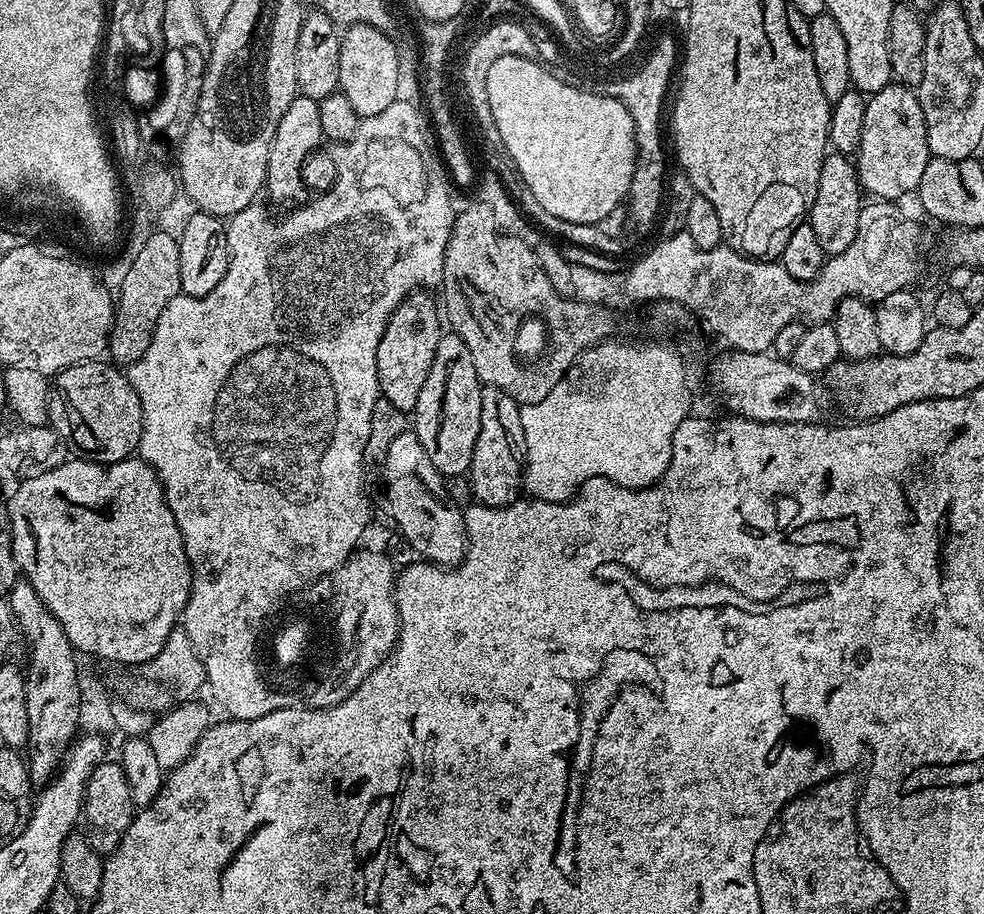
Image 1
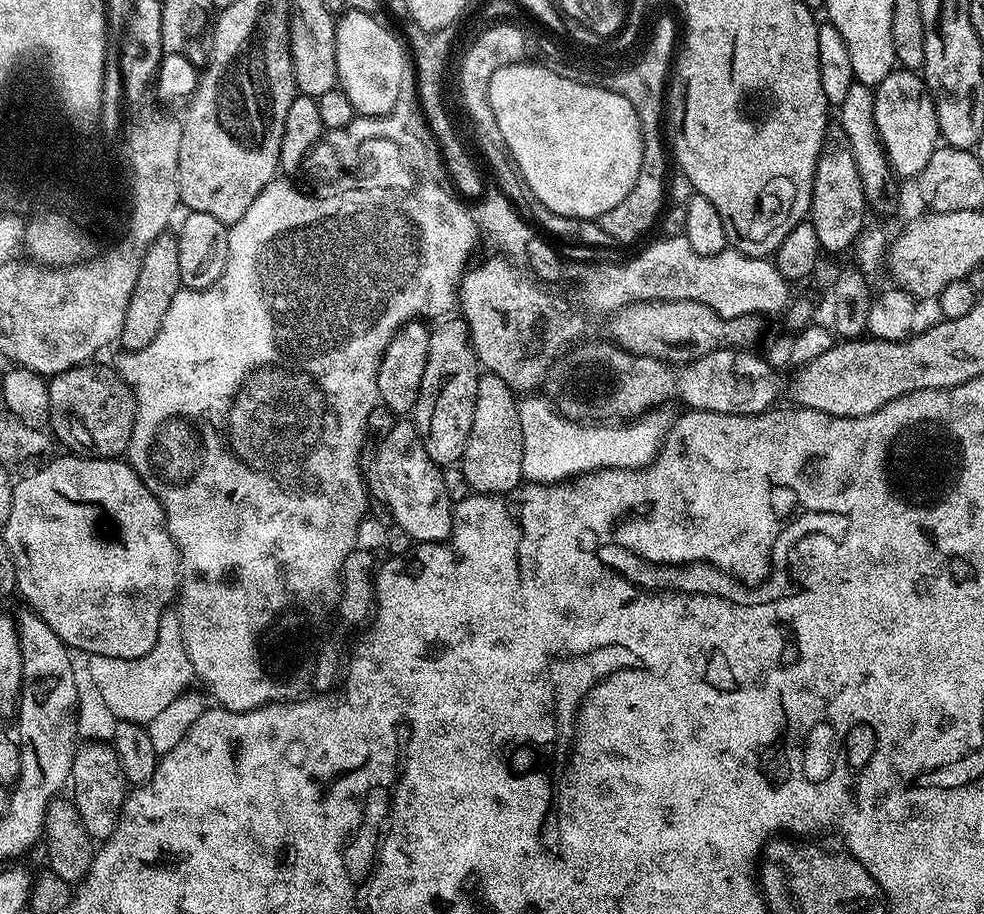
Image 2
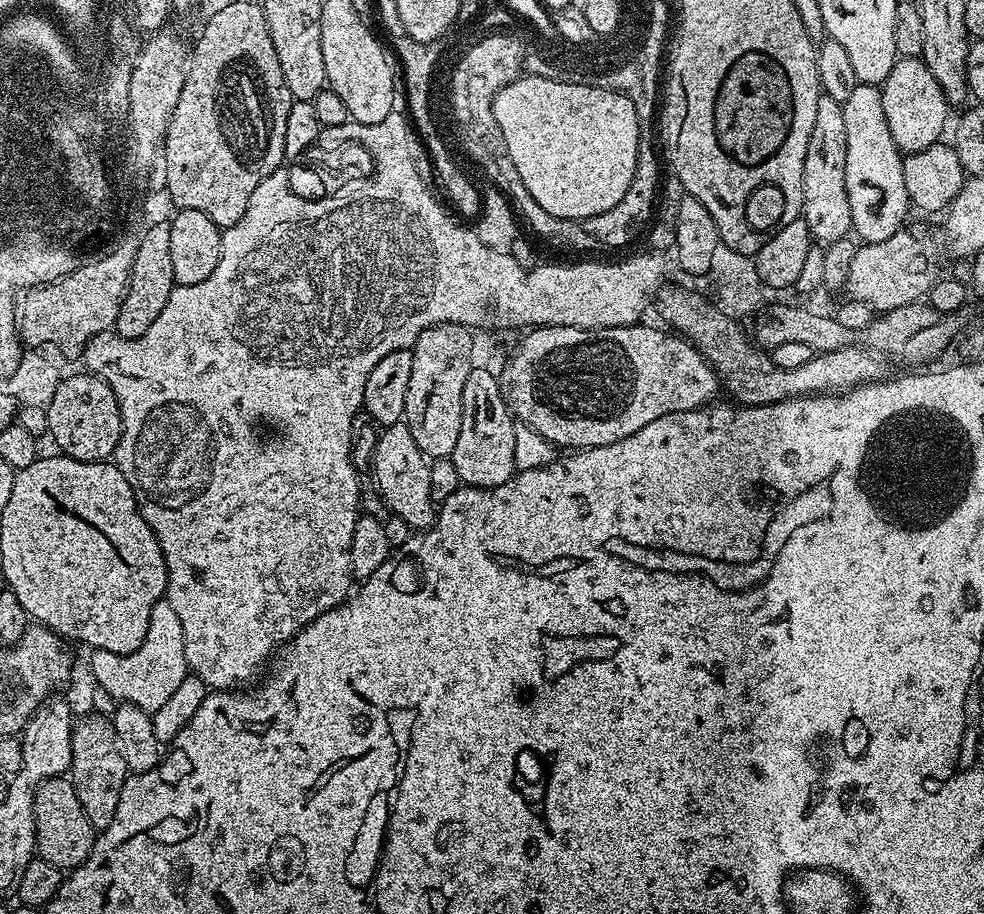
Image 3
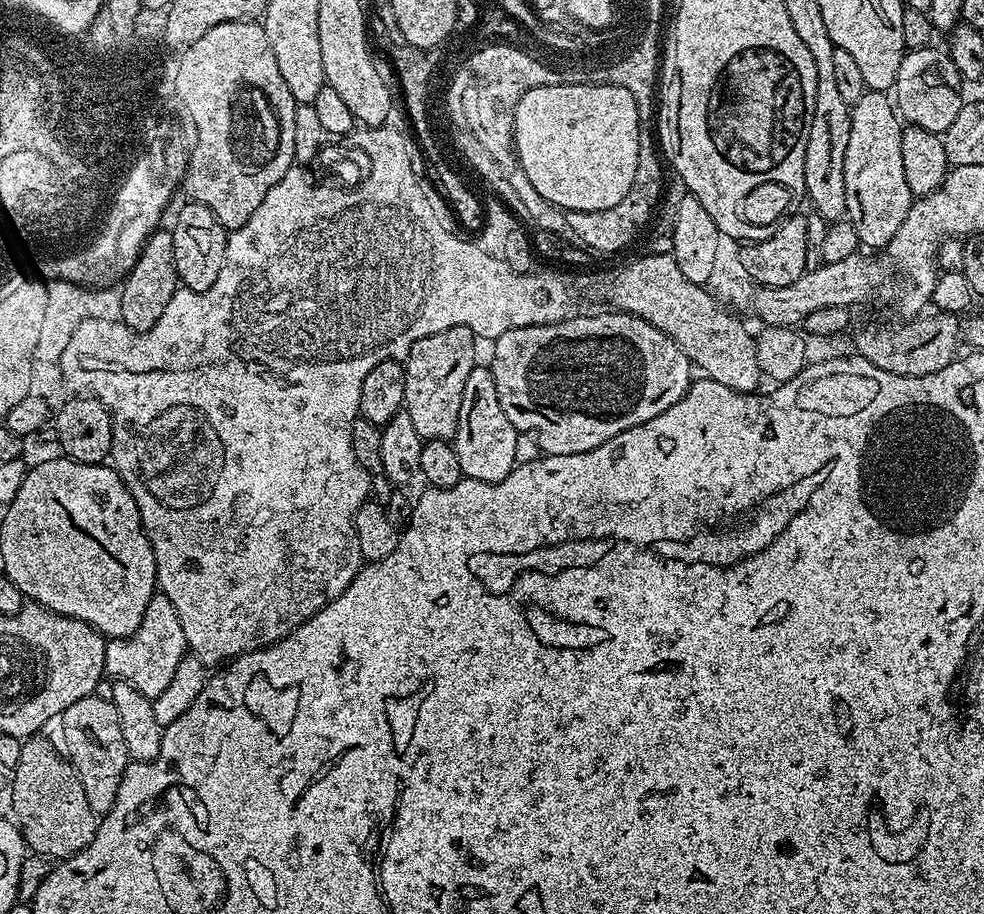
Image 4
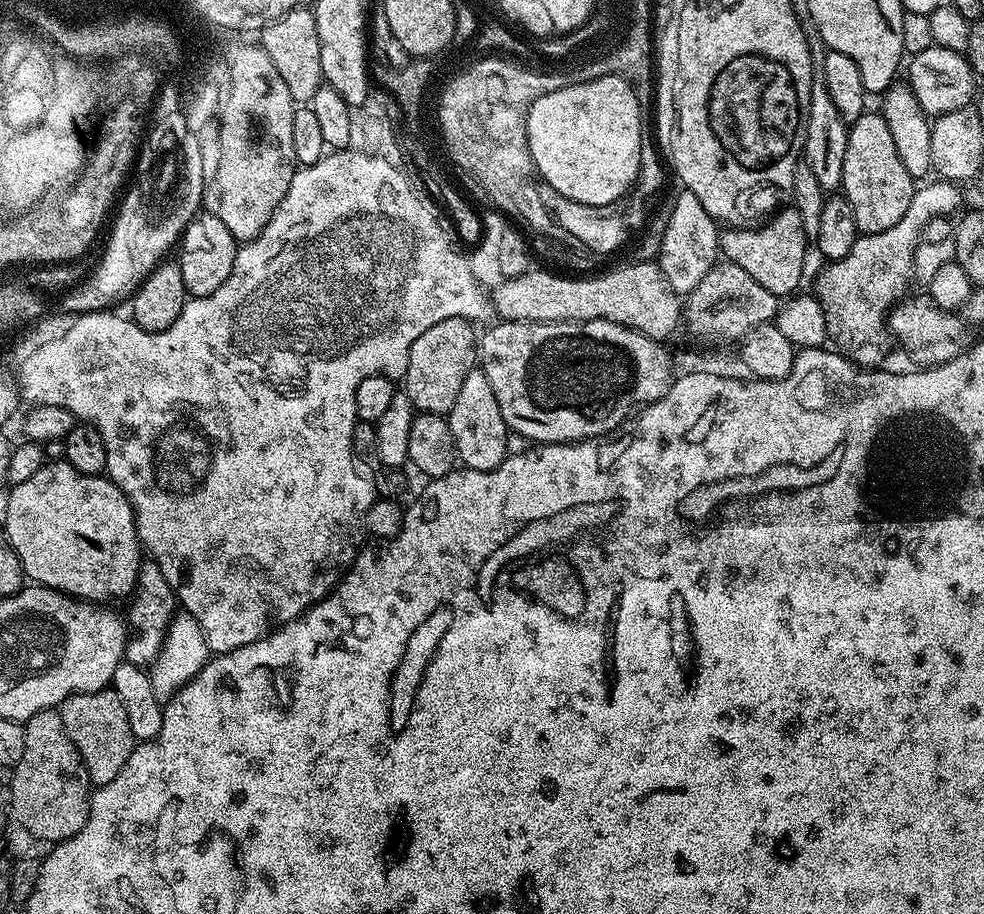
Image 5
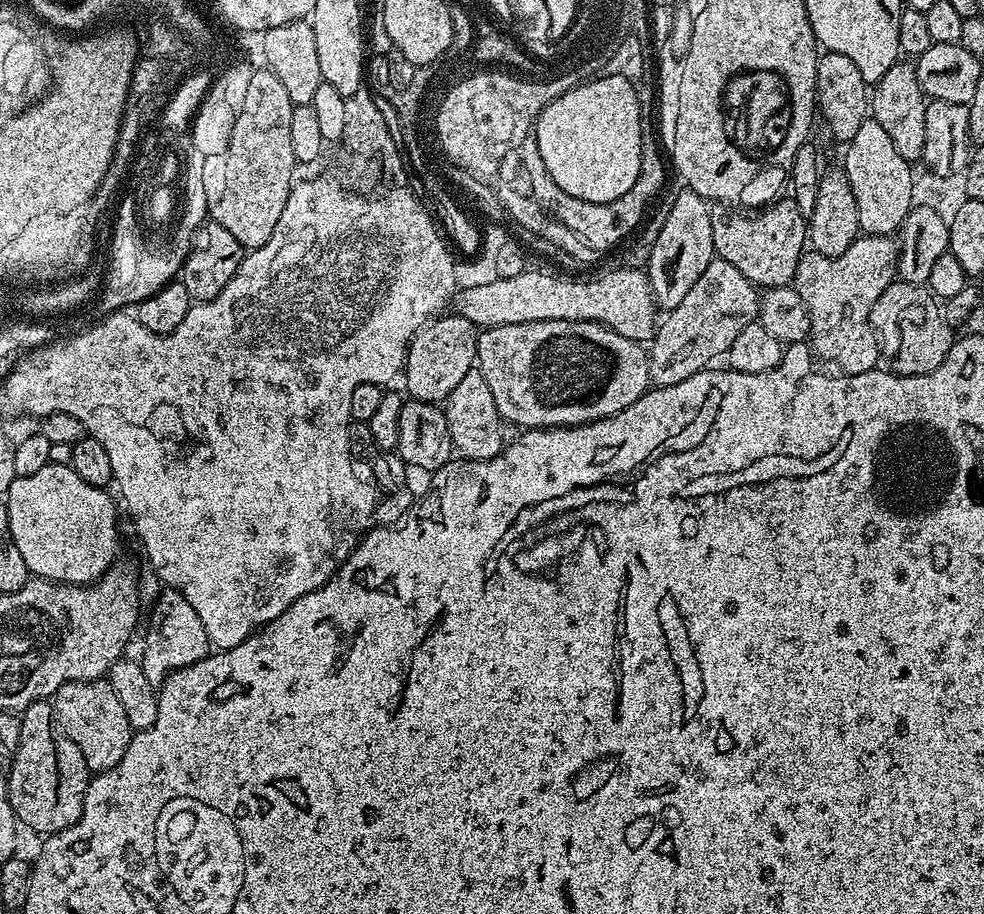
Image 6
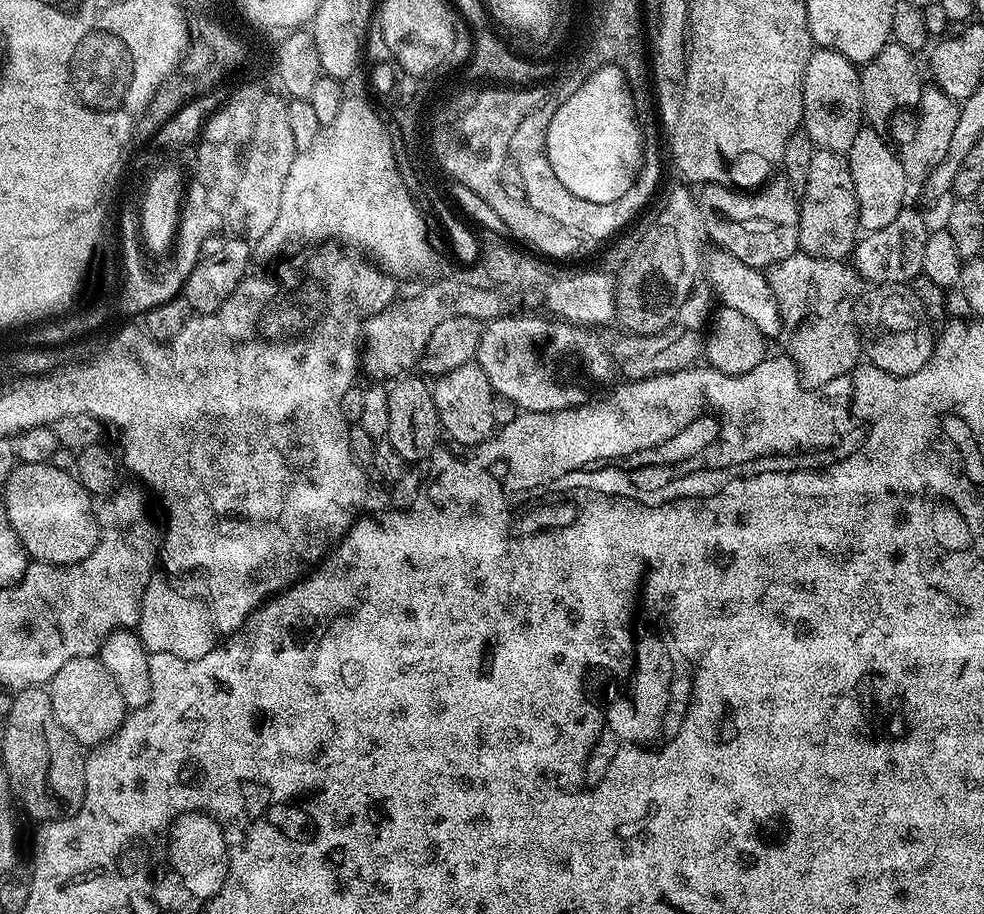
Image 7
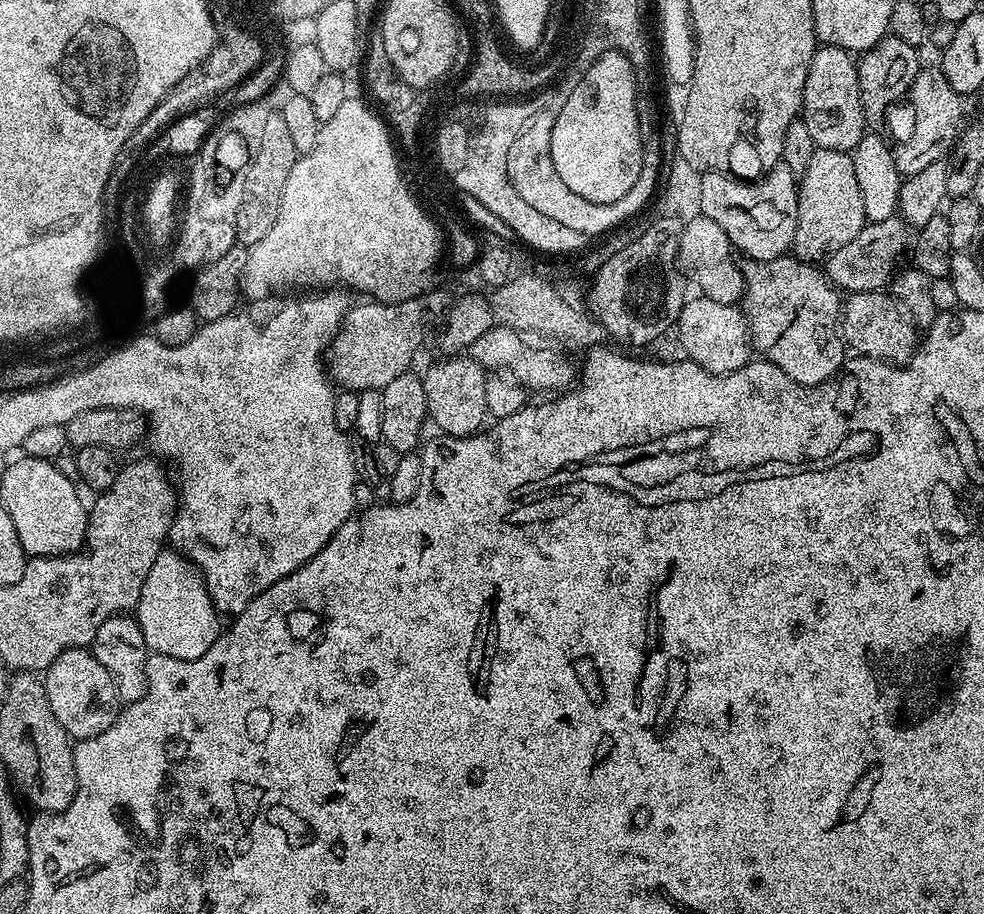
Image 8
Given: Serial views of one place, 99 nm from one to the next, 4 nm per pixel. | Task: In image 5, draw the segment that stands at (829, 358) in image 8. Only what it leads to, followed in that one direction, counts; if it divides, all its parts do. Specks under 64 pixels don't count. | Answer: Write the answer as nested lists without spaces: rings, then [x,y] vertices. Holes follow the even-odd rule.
[[[943,178],[933,179],[933,184],[925,188],[917,187],[912,193],[910,207],[902,214],[899,222],[894,222],[890,230],[857,235],[850,254],[840,260],[833,260],[820,276],[818,299],[824,307],[828,327],[852,344],[851,363],[872,370],[888,356],[888,343],[894,336],[890,331],[890,313],[894,305],[905,299],[907,290],[914,284],[916,270],[916,247],[924,227],[940,216],[951,217],[951,212],[959,213],[960,192],[955,183]]]

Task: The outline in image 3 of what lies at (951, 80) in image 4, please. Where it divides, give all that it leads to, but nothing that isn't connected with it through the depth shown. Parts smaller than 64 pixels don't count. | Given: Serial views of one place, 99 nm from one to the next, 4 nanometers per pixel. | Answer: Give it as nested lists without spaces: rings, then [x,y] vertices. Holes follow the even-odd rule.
[[[906,56],[897,59],[896,65],[890,70],[890,74],[880,88],[882,94],[882,110],[886,110],[886,122],[890,125],[890,134],[894,134],[894,142],[899,146],[901,153],[926,150],[926,146],[937,143],[944,132],[944,123],[948,120],[950,105],[944,87],[934,78],[934,74],[925,66],[923,59]]]

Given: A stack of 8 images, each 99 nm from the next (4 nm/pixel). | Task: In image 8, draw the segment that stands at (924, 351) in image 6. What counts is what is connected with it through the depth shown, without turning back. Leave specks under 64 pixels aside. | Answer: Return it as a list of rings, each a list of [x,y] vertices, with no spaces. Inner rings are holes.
[[[884,290],[851,293],[842,304],[840,330],[845,345],[853,353],[870,356],[874,360],[904,362],[918,347],[917,329],[901,311],[897,301]]]

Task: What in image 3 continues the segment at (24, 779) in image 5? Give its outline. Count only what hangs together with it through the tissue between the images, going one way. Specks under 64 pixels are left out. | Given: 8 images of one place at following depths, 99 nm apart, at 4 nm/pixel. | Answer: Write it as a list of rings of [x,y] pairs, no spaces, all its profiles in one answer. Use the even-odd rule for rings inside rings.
[[[71,779],[44,780],[36,788],[32,805],[36,827],[36,852],[39,859],[50,862],[61,870],[77,868],[90,854],[98,832],[93,828],[90,818],[86,818],[82,802],[78,802],[78,794]]]

